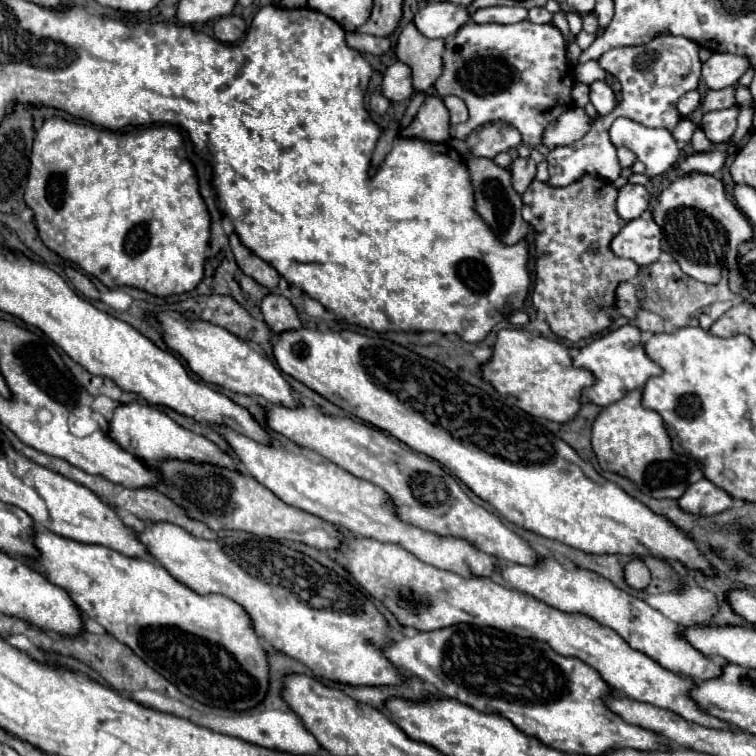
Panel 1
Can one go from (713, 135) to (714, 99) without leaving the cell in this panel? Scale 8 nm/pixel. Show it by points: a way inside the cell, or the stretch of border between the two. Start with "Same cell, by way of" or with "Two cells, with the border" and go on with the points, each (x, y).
Two cells, with the border (704, 114), (707, 114), (707, 112), (711, 113), (717, 110), (729, 109), (736, 103)

